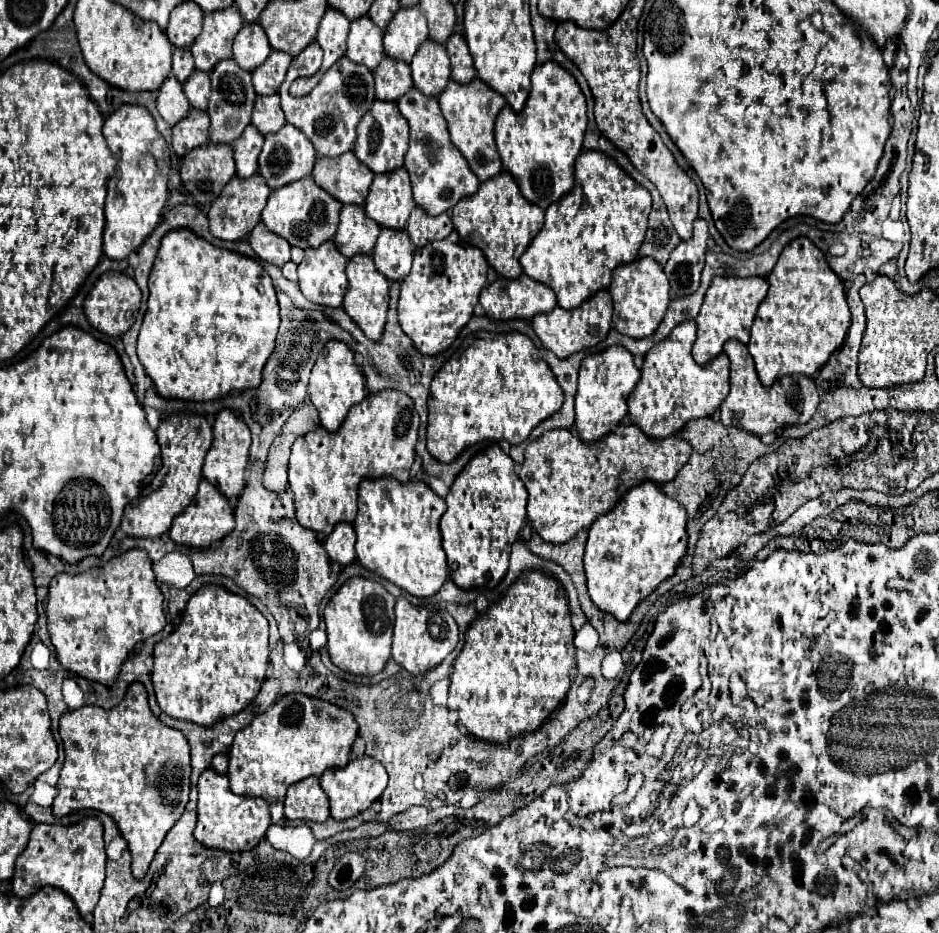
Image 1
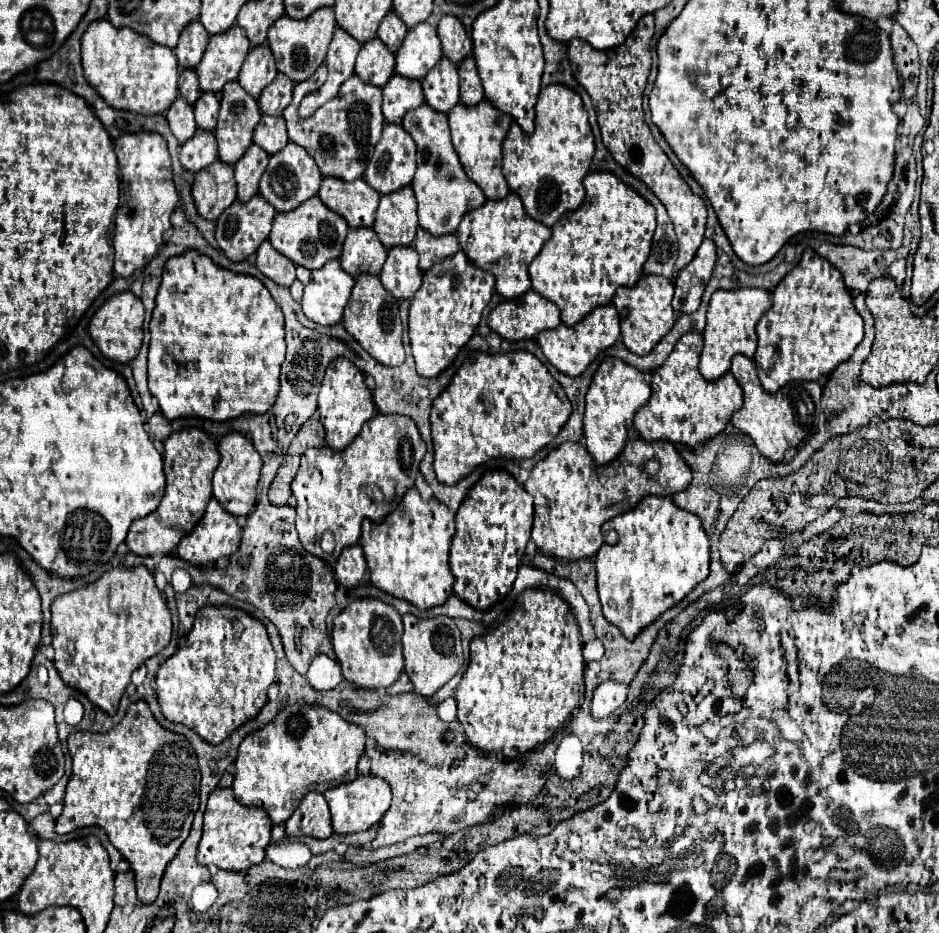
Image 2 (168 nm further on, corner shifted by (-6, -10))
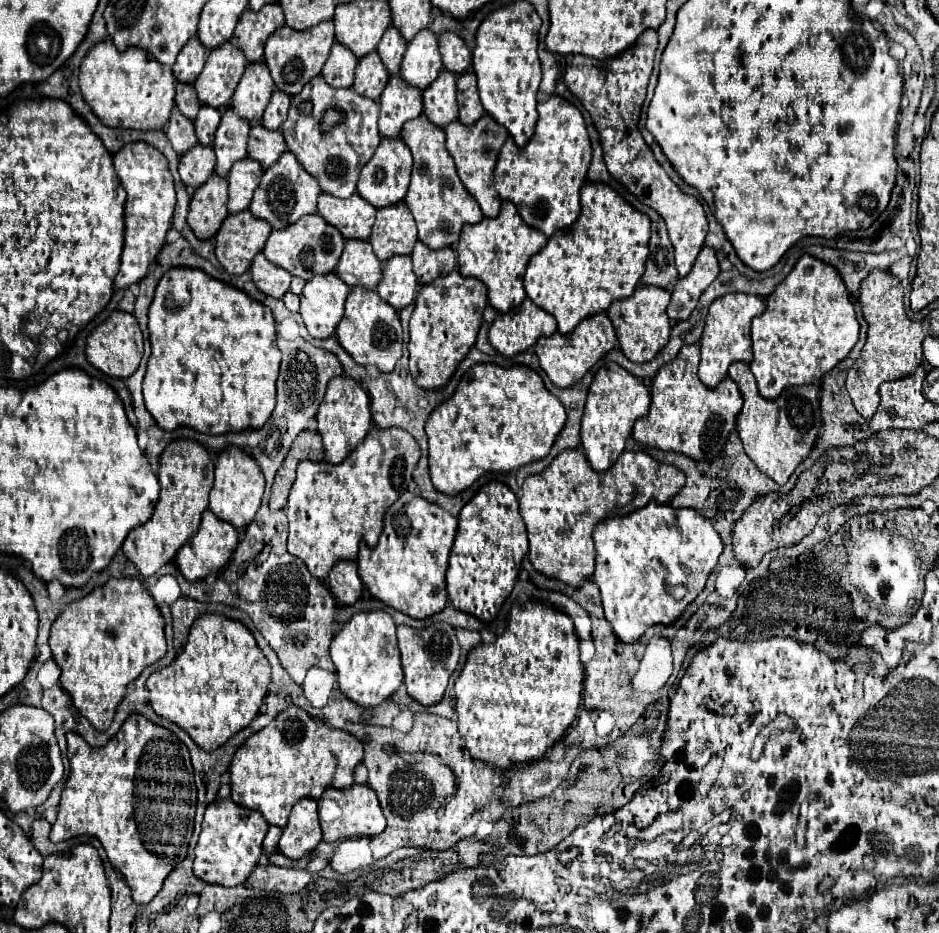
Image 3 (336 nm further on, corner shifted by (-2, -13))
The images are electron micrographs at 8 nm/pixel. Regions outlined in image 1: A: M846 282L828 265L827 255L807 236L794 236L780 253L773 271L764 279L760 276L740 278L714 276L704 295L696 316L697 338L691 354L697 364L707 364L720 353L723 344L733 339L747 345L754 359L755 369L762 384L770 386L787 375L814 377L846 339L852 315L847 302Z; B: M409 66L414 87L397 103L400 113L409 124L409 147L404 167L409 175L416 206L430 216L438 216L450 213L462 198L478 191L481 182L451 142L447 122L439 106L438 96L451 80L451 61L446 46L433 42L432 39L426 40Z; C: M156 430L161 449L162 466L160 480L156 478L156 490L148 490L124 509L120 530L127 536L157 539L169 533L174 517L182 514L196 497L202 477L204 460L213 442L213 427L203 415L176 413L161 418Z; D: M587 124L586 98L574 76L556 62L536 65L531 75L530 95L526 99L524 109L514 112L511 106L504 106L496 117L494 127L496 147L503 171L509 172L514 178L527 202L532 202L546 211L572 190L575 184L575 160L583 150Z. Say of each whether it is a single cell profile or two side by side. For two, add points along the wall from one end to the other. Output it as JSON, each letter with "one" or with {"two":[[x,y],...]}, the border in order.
{"A":{"two":[[767,279],[767,292],[755,311],[749,329],[747,344]]},"B":{"two":[[414,87],[426,95],[437,97]]},"C":"one","D":"one"}

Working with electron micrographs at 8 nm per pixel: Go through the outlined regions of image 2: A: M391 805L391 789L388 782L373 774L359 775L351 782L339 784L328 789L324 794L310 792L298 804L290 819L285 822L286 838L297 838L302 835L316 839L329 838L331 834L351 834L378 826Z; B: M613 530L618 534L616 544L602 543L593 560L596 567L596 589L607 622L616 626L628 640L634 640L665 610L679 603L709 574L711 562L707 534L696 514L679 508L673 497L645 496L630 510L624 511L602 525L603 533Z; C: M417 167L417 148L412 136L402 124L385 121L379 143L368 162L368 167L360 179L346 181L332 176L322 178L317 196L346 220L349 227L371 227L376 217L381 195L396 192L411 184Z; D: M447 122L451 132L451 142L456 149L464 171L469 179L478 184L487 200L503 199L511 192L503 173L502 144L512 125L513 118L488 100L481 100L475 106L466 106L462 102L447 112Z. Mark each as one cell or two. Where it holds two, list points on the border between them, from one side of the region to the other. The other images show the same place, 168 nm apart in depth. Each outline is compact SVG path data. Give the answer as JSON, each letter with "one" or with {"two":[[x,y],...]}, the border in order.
{"A":{"two":[[323,794],[330,814],[333,832]]},"B":"one","C":{"two":[[362,179],[365,179],[381,194]]},"D":"one"}

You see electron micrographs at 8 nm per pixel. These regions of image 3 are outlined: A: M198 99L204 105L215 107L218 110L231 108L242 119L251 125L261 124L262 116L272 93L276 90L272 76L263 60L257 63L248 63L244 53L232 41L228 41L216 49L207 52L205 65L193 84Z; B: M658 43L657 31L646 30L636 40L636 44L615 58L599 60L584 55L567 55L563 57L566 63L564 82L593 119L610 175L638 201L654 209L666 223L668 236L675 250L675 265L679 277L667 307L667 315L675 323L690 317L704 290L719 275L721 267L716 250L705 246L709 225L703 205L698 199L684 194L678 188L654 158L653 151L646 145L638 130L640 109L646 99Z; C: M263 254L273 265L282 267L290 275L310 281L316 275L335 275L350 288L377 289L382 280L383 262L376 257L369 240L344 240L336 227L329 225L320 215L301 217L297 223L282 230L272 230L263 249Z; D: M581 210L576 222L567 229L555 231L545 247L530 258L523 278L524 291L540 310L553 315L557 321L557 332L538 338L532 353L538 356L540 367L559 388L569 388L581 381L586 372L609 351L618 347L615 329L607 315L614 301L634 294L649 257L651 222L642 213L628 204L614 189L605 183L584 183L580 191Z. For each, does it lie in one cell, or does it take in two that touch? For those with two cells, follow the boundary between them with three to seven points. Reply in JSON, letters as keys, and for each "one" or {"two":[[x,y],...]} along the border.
{"A":{"two":[[249,64],[245,67],[233,90],[231,107]]},"B":{"two":[[704,245],[699,250],[691,268],[684,276],[679,278]]},"C":{"two":[[345,240],[334,268],[335,271]]},"D":{"two":[[606,312],[601,310],[587,316],[566,334],[557,332]]}}

